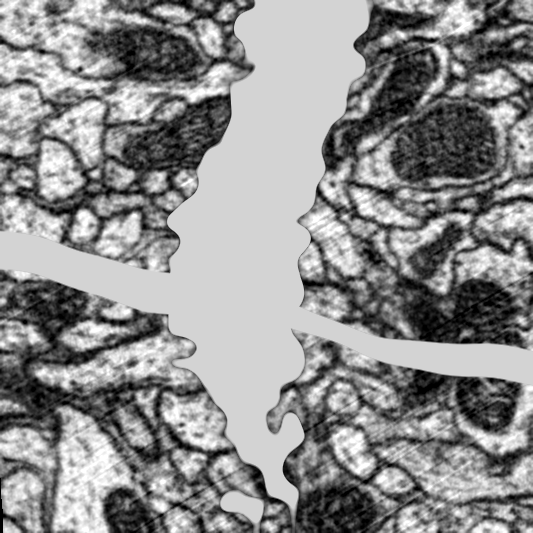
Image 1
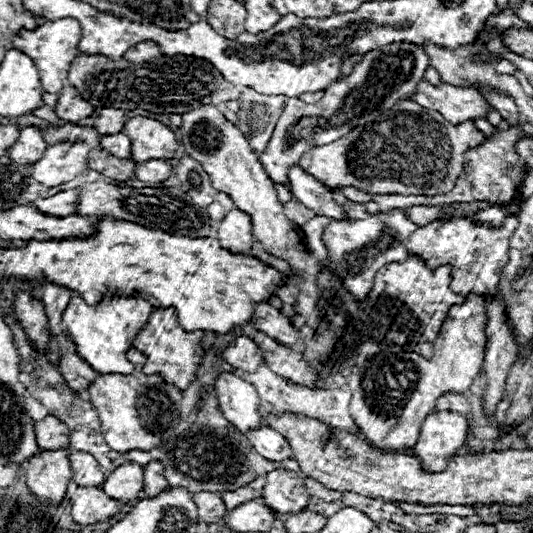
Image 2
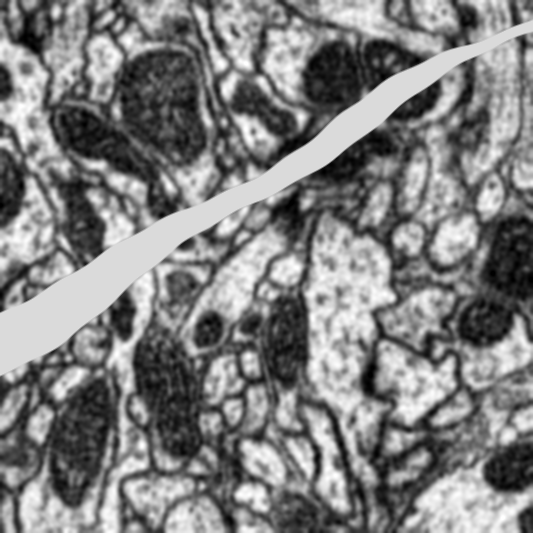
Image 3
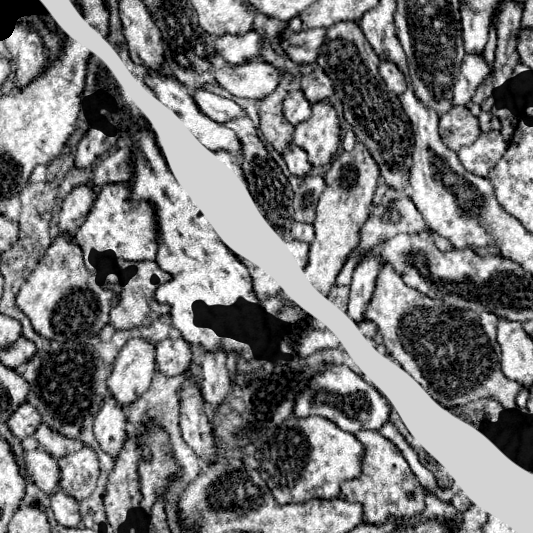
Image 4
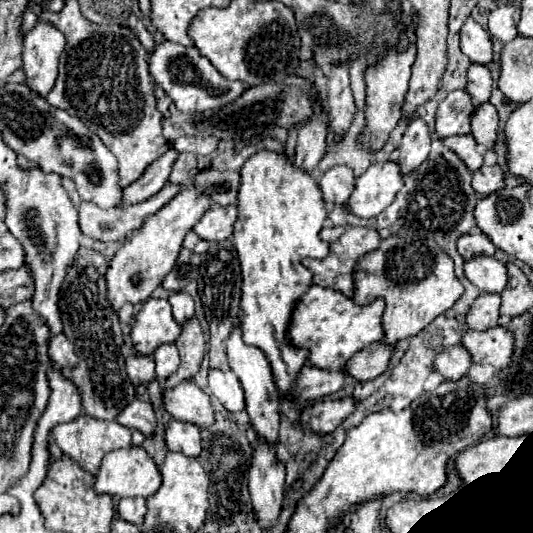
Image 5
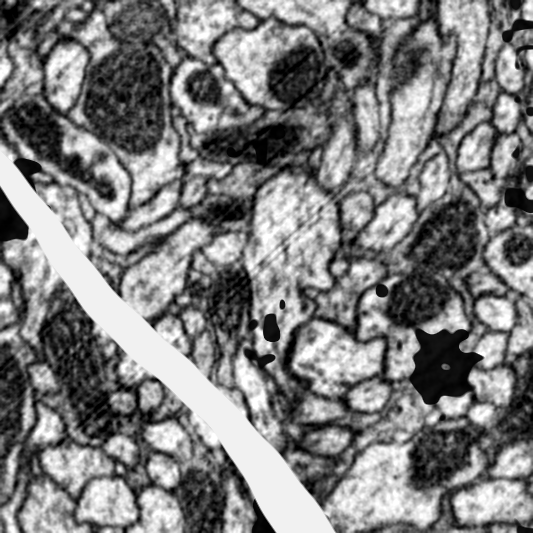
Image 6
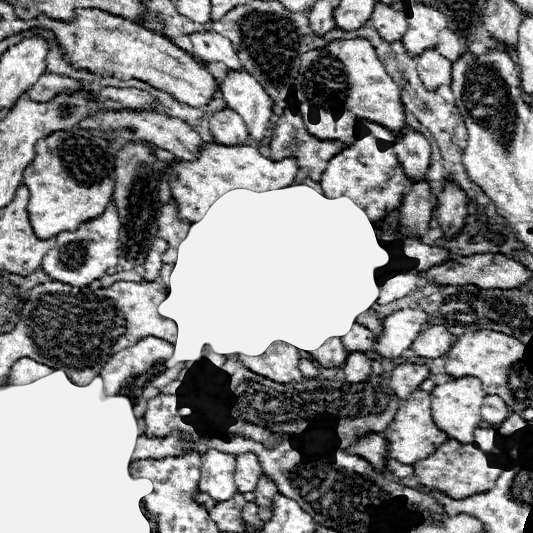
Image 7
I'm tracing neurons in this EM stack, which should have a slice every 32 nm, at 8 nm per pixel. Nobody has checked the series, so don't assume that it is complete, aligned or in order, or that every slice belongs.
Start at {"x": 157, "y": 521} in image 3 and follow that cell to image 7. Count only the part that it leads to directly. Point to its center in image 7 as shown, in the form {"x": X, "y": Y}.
{"x": 412, "y": 435}

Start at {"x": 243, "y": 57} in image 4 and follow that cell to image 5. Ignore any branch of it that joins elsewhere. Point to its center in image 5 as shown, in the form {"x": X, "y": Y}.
{"x": 181, "y": 436}

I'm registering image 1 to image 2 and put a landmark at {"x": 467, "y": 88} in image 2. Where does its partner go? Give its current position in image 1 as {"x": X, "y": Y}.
{"x": 492, "y": 69}

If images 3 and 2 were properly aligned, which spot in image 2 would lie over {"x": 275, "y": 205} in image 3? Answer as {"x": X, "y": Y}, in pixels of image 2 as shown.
{"x": 306, "y": 230}

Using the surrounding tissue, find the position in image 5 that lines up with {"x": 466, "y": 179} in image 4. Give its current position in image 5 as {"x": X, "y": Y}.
{"x": 24, "y": 236}

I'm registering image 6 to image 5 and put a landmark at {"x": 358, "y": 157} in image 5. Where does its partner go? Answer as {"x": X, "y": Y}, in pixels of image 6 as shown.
{"x": 380, "y": 185}

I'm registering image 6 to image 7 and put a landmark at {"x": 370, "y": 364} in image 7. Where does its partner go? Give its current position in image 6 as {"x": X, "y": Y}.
{"x": 127, "y": 413}

